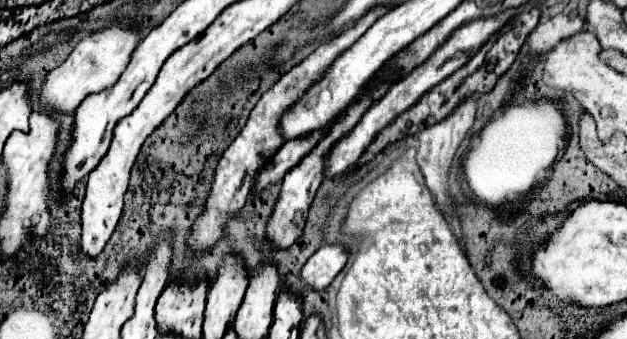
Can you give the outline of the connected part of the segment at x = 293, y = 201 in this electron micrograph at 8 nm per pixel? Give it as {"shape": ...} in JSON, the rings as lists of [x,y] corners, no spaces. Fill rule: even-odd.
{"shape":[[[384,82],[382,86],[374,86],[374,88],[370,90],[370,94],[366,94],[366,98],[362,96],[360,102],[352,104],[350,108],[346,108],[346,112],[344,112],[344,114],[340,116],[340,120],[328,130],[328,134],[324,136],[324,140],[318,142],[318,146],[310,152],[310,156],[304,156],[304,158],[284,176],[280,196],[278,196],[278,200],[276,200],[276,204],[274,204],[274,210],[272,210],[270,218],[268,218],[268,224],[266,224],[266,242],[268,242],[268,246],[280,246],[280,250],[288,250],[288,248],[298,240],[298,236],[302,234],[306,216],[308,216],[308,208],[310,208],[310,204],[312,204],[312,200],[314,200],[314,194],[316,194],[320,182],[324,180],[324,174],[322,174],[324,156],[328,154],[328,150],[332,148],[332,144],[334,144],[336,140],[340,140],[348,130],[352,130],[352,126],[360,120],[360,116],[366,112],[366,108],[368,108],[374,100],[378,100],[378,98],[388,90],[388,86],[390,86],[390,82]]]}

